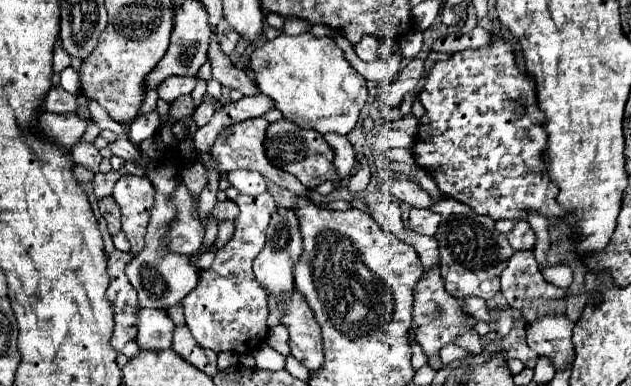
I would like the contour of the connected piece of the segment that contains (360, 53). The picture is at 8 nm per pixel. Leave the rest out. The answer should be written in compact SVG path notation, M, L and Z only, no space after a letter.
M365 35L357 47L355 47L355 53L361 61L375 61L379 57L379 51L377 51L377 39L375 37L369 37Z

